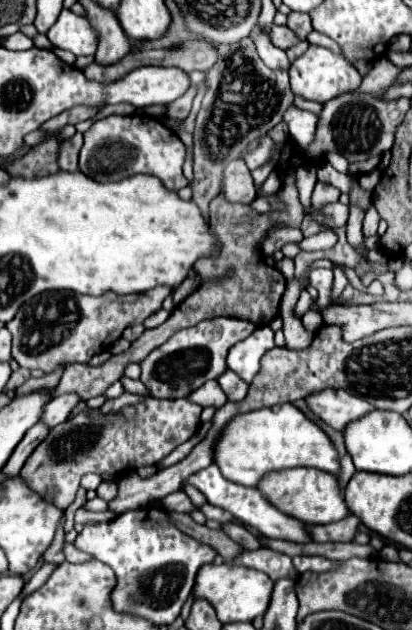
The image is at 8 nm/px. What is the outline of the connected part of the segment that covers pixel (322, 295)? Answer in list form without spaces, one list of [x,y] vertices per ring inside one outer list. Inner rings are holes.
[[[317,268],[311,272],[311,286],[317,288],[318,309],[327,308],[331,304],[331,290],[333,290],[333,270]]]

